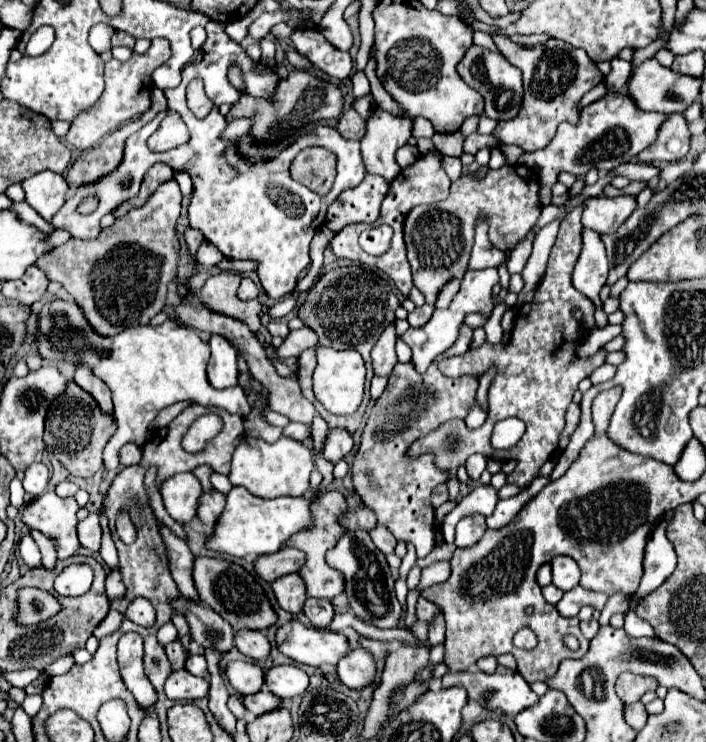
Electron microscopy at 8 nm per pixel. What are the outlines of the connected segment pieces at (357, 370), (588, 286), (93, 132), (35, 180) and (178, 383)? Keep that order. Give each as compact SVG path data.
M318 348L317 371L313 374L313 390L316 398L324 404L324 408L336 416L356 414L364 398L364 360L352 348L348 350L332 350L332 348Z
M588 228L582 230L584 248L578 258L572 274L572 283L578 292L588 296L594 306L602 306L600 290L608 280L608 260L604 252L604 244L598 232Z
M156 38L146 54L132 54L132 58L128 62L120 62L120 60L106 62L104 94L98 100L98 104L94 104L94 108L90 112L82 112L82 116L78 116L78 120L74 124L70 124L70 130L66 134L66 142L70 146L80 148L80 150L92 148L102 136L116 130L122 122L128 122L134 116L150 110L150 84L152 84L150 76L162 62L166 62L166 58L170 58L168 42L162 38Z
M52 170L38 172L36 176L22 182L22 188L26 192L26 202L46 220L50 222L56 212L66 202L68 184L62 174L56 174Z
M52 300L52 318L38 316L38 352L44 360L70 362L72 366L88 366L112 392L114 418L118 424L116 434L110 438L103 451L103 461L108 470L116 470L120 464L120 448L126 442L144 444L150 422L156 414L174 402L194 402L204 408L216 406L230 414L246 416L250 402L242 394L242 388L216 390L206 380L206 364L210 348L196 330L166 320L160 326L128 326L116 336L98 334L86 320L82 308L72 300Z

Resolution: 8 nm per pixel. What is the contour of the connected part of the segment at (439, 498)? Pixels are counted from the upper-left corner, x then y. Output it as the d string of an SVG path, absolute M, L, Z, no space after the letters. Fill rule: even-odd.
M440 484L440 486L436 486L434 492L432 492L432 506L438 508L438 506L442 506L448 498L450 498L450 496L448 496L448 486L446 486L446 484Z

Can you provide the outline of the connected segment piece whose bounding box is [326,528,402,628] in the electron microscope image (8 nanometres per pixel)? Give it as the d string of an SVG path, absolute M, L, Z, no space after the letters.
M346 528L344 534L338 538L336 546L326 554L326 562L334 570L342 572L344 582L350 584L350 592L346 596L348 596L348 604L350 604L352 612L358 618L368 620L378 628L398 628L402 608L400 608L396 592L394 592L394 578L390 574L386 556L382 552L378 552L378 548L370 540L368 532L362 532L362 530L350 532Z

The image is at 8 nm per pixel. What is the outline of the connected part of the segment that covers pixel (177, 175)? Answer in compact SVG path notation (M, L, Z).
M174 171L174 179L178 182L183 196L189 196L193 191L191 178L187 172Z

